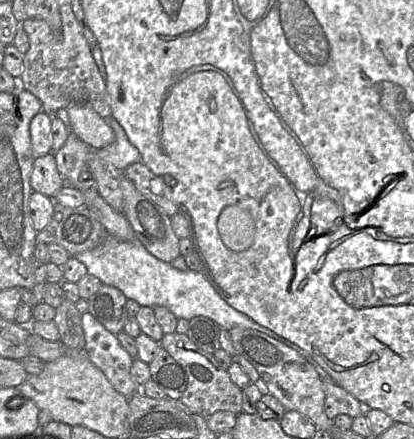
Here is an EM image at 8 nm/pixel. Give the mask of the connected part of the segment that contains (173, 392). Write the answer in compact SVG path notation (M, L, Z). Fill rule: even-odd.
M159 347L156 357L149 363L151 379L173 399L179 400L186 387L187 375L183 368L162 347Z

